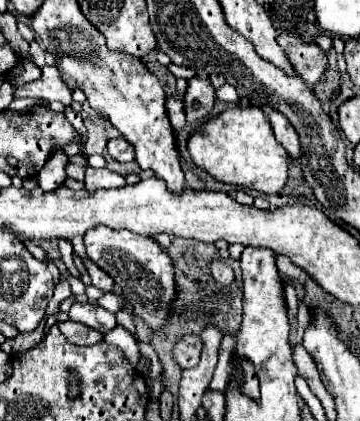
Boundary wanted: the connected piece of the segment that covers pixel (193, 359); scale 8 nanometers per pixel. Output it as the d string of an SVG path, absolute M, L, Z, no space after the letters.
M195 334L183 336L175 344L173 356L181 368L195 368L195 364L199 364L199 356L201 356L201 338Z

